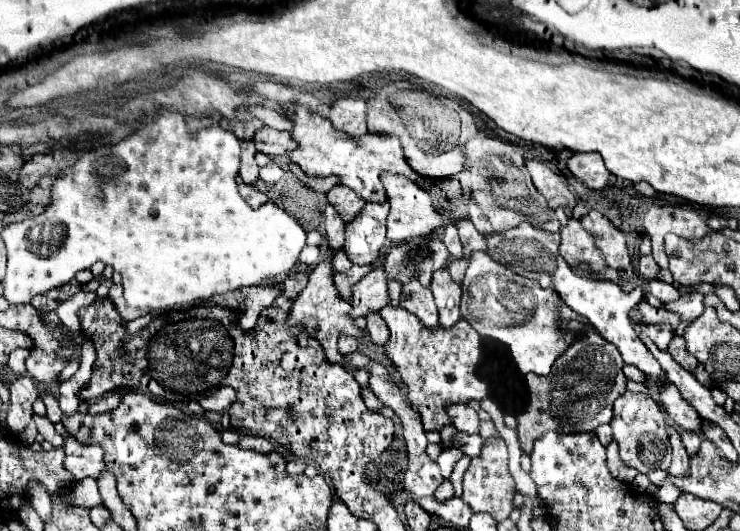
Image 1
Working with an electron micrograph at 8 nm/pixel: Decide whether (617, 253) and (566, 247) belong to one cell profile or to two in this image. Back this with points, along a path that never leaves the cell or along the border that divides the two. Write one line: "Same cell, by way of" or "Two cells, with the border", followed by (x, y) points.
Two cells, with the border (579, 219), (584, 230), (587, 230), (593, 236), (594, 246), (601, 252), (607, 267)

